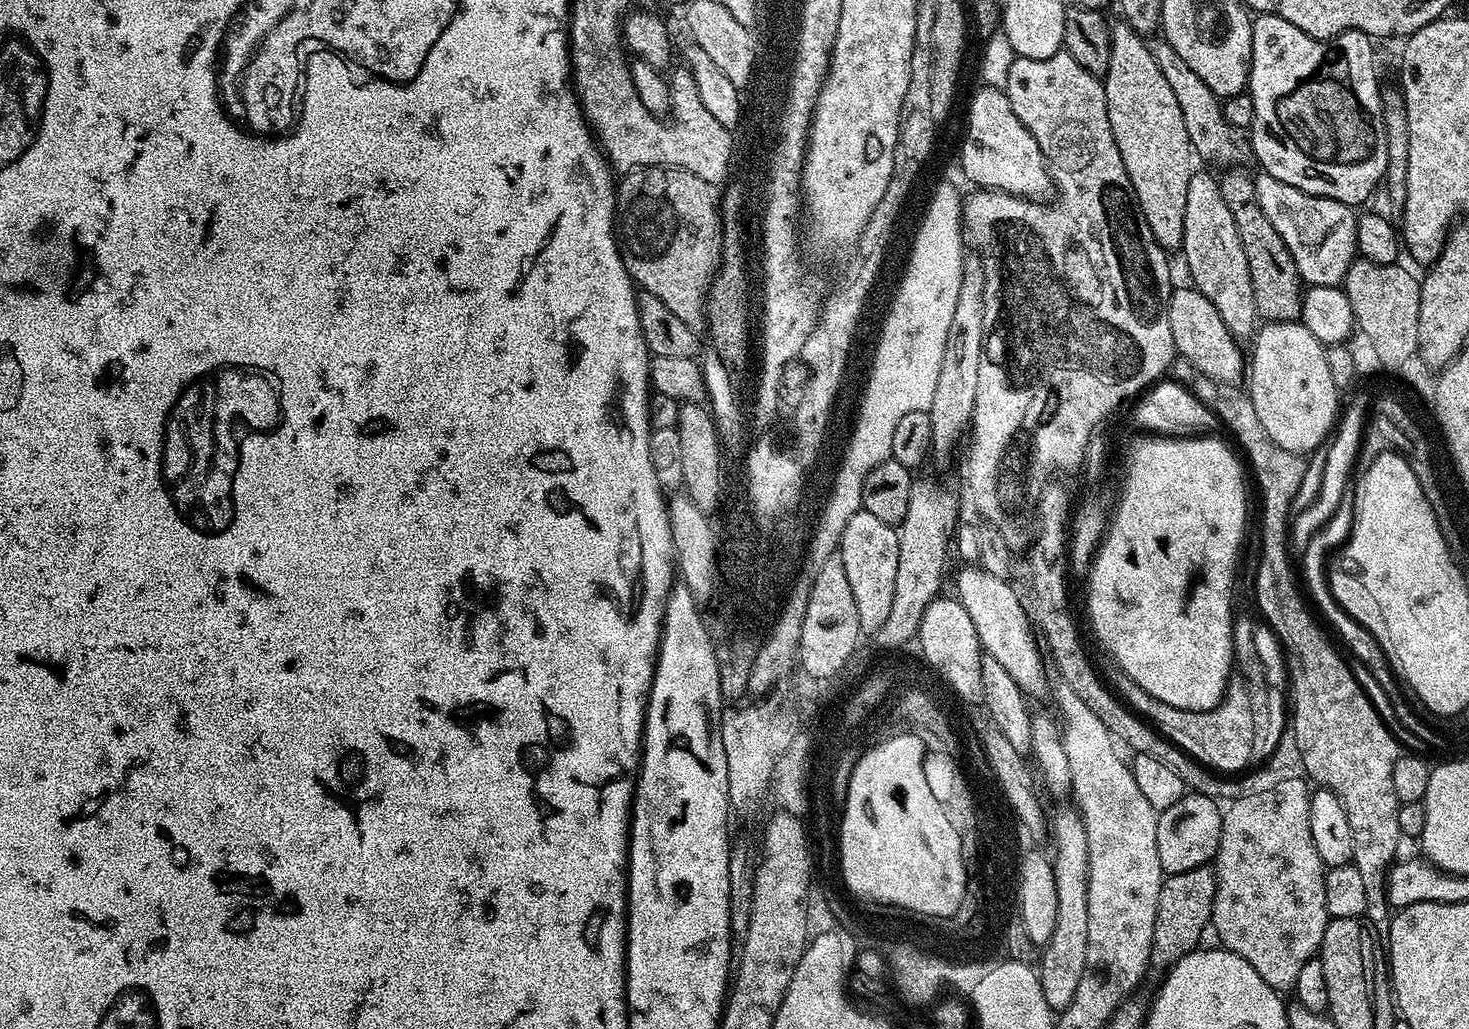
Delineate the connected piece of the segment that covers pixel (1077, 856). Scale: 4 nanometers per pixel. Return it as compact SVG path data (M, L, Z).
M1069 806L1064 808L1056 817L1051 817L1050 832L1052 828L1052 852L1050 851L1050 859L1052 861L1052 873L1054 874L1054 886L1058 896L1058 912L1054 918L1054 932L1050 934L1047 944L1043 945L1042 951L1038 956L1038 975L1040 977L1040 985L1042 986L1042 998L1046 998L1046 1002L1054 1010L1062 1010L1066 1006L1070 1006L1070 1002L1074 998L1074 990L1078 990L1078 981L1082 978L1082 970L1086 970L1086 922L1088 921L1088 839L1086 838L1086 830L1084 829L1084 820L1080 817L1079 811L1075 807Z

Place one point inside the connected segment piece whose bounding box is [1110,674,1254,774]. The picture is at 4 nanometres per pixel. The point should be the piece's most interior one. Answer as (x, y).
(1222, 738)

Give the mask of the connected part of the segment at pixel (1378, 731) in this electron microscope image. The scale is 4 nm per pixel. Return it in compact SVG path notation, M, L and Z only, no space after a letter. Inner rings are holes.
M1355 678L1350 680L1286 680L1290 692L1290 730L1298 742L1307 779L1322 788L1329 788L1342 802L1346 818L1350 822L1350 834L1354 842L1352 863L1366 889L1364 916L1372 923L1382 938L1387 937L1390 905L1384 889L1388 869L1397 859L1402 837L1398 830L1400 799L1394 794L1394 762L1402 754L1402 745L1392 736L1392 730L1384 723L1370 698Z

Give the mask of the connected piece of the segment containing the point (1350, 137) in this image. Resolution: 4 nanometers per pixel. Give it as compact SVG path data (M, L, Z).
M1260 14L1252 21L1252 63L1248 65L1248 96L1252 99L1254 116L1250 129L1250 152L1263 171L1269 172L1278 182L1286 182L1286 186L1294 186L1311 196L1334 198L1349 206L1363 205L1371 197L1383 172L1386 170L1386 130L1383 128L1383 106L1381 104L1382 86L1376 82L1376 64L1372 61L1373 41L1365 32L1339 32L1329 40L1319 40L1286 22L1281 16Z

